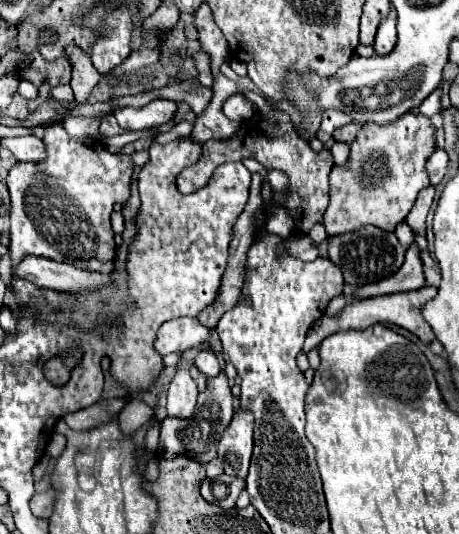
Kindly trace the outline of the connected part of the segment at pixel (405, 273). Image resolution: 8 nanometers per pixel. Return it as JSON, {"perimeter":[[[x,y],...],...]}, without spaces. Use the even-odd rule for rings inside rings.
{"perimeter":[[[412,245],[406,251],[404,265],[394,275],[390,275],[390,277],[386,277],[382,281],[358,287],[358,291],[354,293],[354,299],[392,295],[392,293],[400,293],[400,291],[416,291],[422,285],[426,285],[424,271],[422,271],[422,261],[418,257],[418,247]]]}

